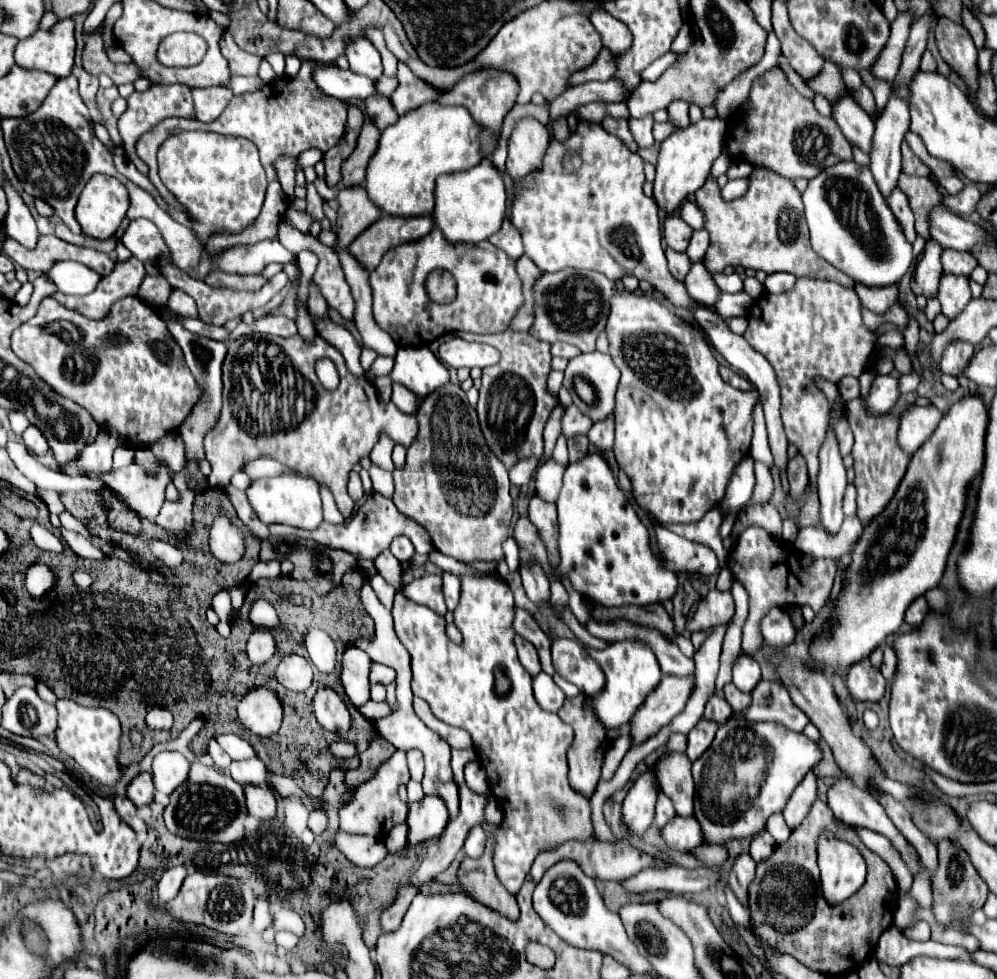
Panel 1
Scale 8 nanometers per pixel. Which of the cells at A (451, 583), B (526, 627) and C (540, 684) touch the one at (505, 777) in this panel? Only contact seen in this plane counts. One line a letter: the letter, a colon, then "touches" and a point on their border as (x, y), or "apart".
A: touches (460, 594)
B: touches (512, 620)
C: touches (538, 702)

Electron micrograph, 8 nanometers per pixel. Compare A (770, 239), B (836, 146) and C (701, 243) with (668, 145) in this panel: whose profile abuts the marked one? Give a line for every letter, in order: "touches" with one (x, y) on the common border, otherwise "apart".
A: touches (703, 184)
B: touches (725, 136)
C: apart

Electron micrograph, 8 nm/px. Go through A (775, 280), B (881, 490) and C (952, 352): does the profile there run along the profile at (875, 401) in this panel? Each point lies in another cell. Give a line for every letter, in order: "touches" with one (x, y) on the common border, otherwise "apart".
A: apart
B: touches (866, 411)
C: apart

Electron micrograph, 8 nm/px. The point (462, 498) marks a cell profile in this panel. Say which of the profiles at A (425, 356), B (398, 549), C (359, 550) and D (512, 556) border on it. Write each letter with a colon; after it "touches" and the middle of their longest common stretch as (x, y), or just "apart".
A: touches (435, 390)
B: apart
C: touches (414, 521)
D: touches (503, 548)

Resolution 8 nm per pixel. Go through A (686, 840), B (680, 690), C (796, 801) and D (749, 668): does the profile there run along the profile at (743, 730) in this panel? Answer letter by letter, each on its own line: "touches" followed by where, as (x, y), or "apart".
A: touches (700, 827)
B: apart
C: touches (794, 789)
D: apart

